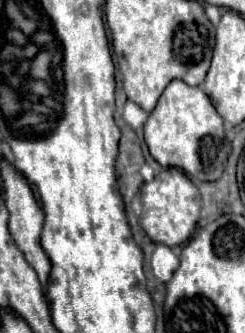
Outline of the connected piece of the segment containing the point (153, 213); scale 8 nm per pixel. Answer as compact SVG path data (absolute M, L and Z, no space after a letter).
M167 168L161 174L157 174L151 182L141 186L141 226L145 234L165 246L179 246L187 242L197 226L199 212L201 212L201 194L197 186L177 168Z

